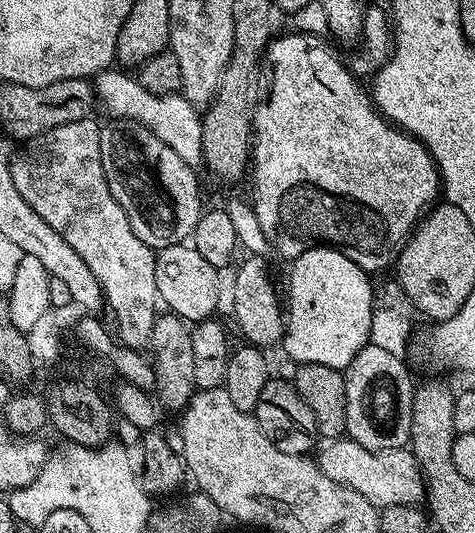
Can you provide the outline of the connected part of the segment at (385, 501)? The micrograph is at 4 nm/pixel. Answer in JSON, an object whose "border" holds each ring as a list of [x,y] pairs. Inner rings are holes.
{"border":[[[340,437],[323,446],[327,447],[320,446],[319,455],[317,454],[321,473],[325,473],[325,477],[332,481],[361,493],[361,497],[365,497],[365,501],[369,501],[374,507],[382,509],[393,505],[415,505],[424,498],[423,472],[419,470],[419,462],[410,449],[398,447],[370,451],[346,437]]]}

